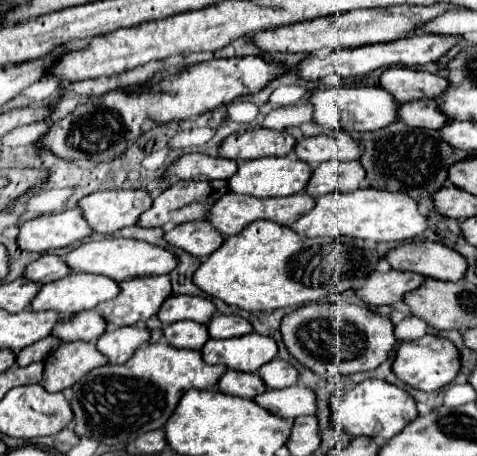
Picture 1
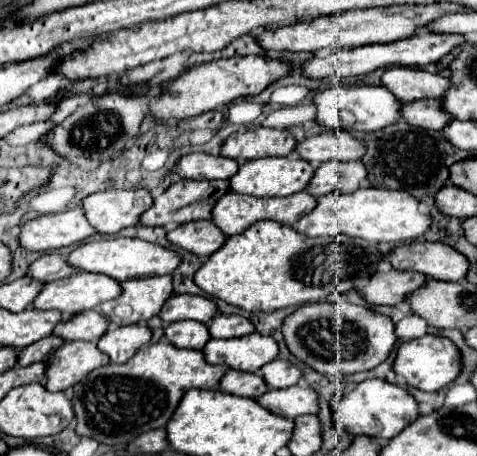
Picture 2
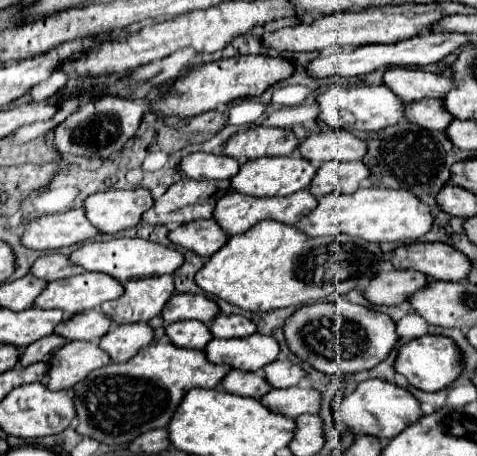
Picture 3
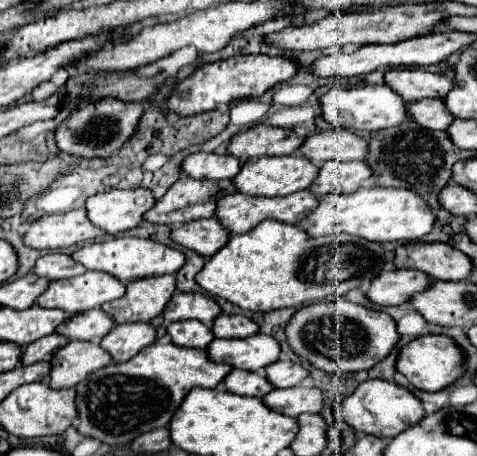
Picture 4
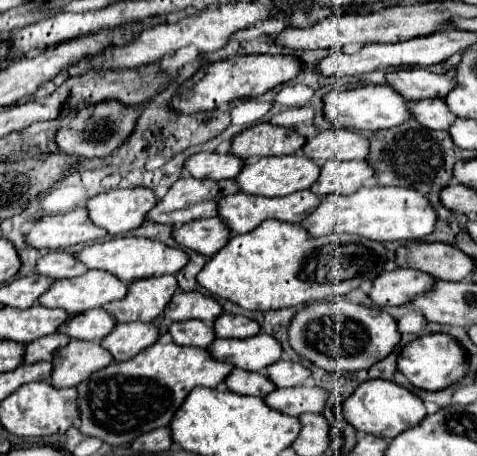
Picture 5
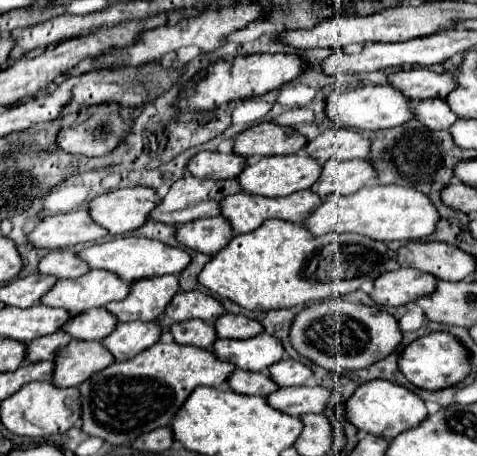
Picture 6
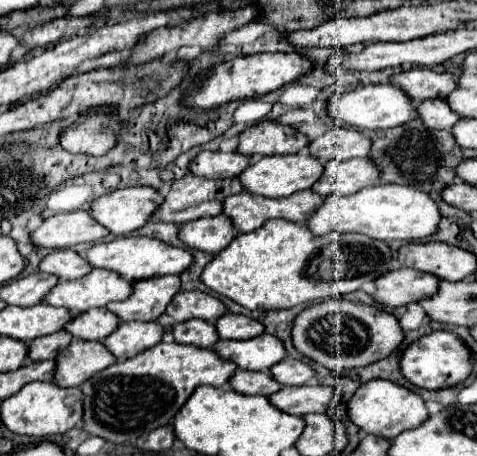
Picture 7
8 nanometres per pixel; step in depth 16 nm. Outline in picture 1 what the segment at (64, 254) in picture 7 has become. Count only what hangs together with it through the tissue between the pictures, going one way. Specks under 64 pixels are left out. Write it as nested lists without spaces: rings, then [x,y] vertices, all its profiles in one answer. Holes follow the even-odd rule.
[[[42,254],[38,260],[30,262],[24,270],[24,278],[30,282],[54,282],[70,274],[70,268],[56,254]]]

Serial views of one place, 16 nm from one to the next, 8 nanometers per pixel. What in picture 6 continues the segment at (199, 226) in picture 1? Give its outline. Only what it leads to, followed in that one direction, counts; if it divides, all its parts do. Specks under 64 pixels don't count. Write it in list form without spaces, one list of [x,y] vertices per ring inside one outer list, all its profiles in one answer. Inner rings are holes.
[[[220,216],[194,220],[194,222],[182,224],[176,230],[176,240],[180,244],[208,256],[214,256],[220,248],[224,248],[228,240],[232,240],[232,236],[234,236],[232,228],[228,228],[228,224],[220,220]]]

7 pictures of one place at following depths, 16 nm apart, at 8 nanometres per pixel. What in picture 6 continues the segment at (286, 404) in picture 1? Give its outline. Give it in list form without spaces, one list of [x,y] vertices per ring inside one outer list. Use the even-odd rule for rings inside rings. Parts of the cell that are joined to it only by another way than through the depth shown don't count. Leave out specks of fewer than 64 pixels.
[[[294,386],[294,388],[280,388],[280,392],[268,394],[266,402],[284,414],[302,416],[306,412],[324,412],[330,396],[332,396],[330,388]]]

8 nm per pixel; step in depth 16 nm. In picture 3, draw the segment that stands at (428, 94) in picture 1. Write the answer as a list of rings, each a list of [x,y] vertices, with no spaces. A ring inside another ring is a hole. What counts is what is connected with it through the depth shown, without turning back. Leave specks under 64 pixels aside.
[[[390,68],[382,76],[388,86],[404,104],[422,98],[442,98],[452,88],[452,80],[442,74],[432,74],[418,68]]]

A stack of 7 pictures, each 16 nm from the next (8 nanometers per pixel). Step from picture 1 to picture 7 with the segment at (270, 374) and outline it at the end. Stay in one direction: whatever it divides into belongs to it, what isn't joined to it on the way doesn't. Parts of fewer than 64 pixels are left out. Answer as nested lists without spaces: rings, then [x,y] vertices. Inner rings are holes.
[[[286,358],[280,364],[274,364],[270,368],[270,374],[282,386],[302,386],[308,378],[314,376],[314,370],[300,360]]]

